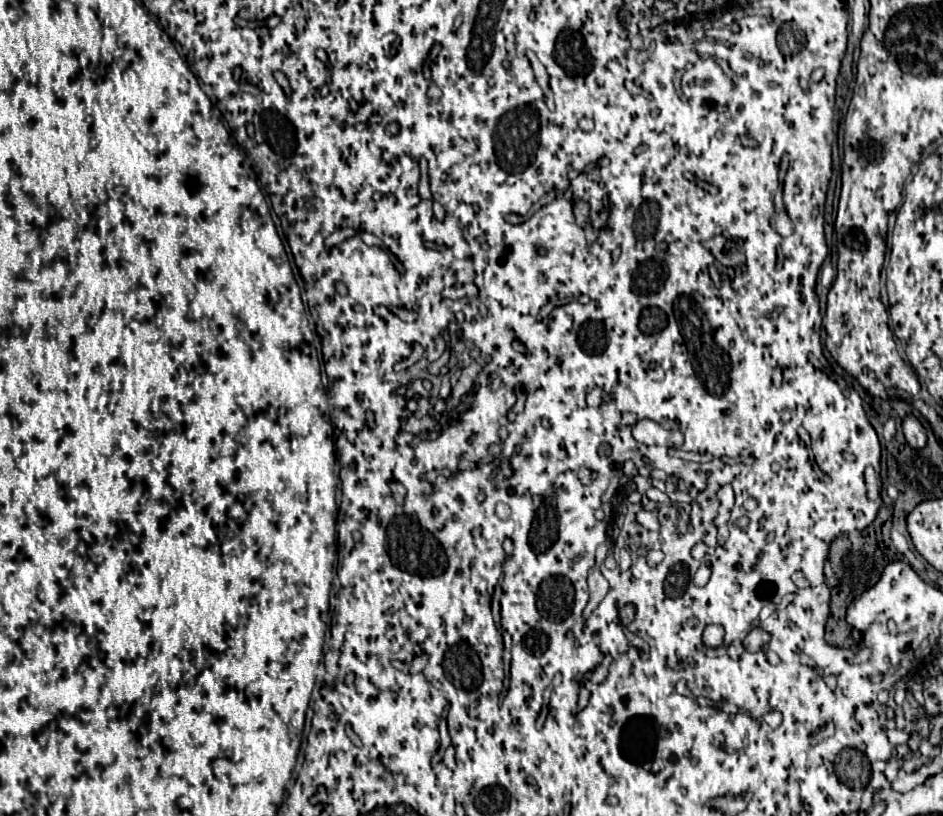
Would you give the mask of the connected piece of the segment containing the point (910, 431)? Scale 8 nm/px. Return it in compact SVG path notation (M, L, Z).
M905 417L903 421L903 433L905 433L905 439L907 443L913 447L913 449L923 449L927 445L927 435L925 435L925 429L923 425L913 417Z

